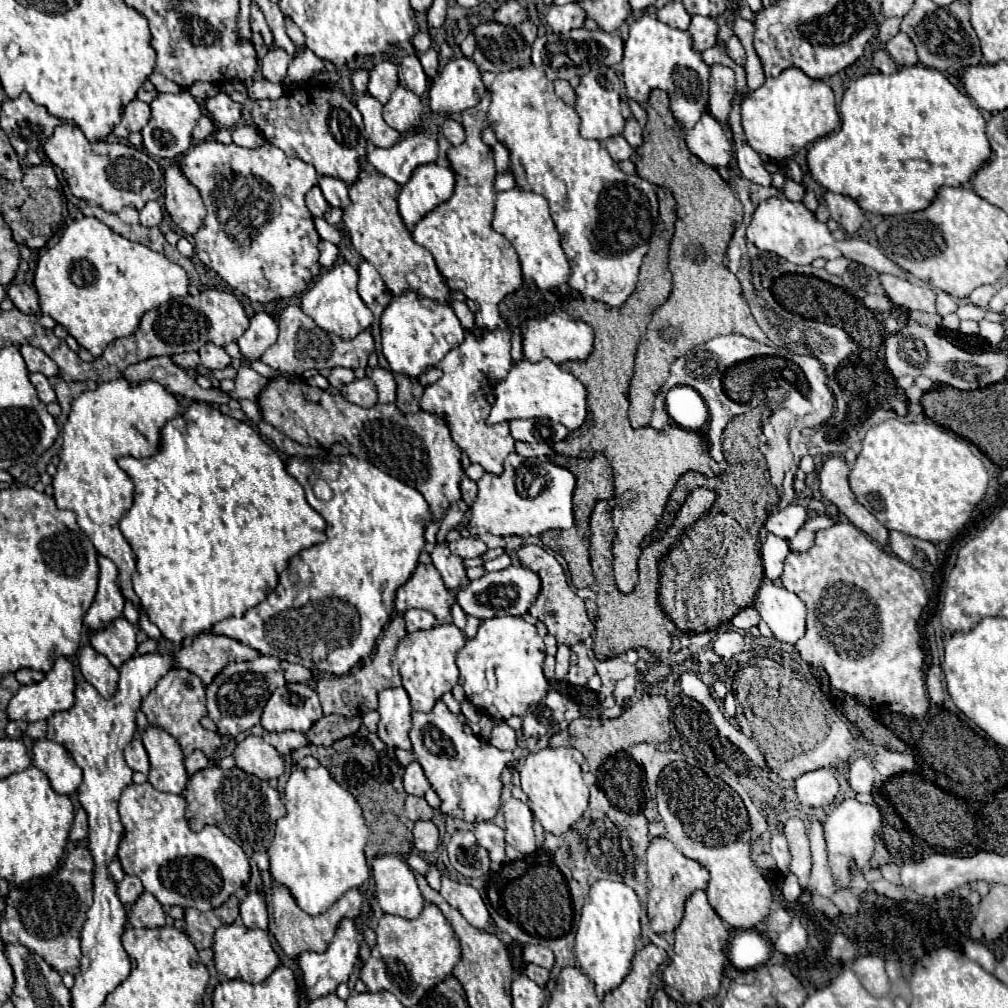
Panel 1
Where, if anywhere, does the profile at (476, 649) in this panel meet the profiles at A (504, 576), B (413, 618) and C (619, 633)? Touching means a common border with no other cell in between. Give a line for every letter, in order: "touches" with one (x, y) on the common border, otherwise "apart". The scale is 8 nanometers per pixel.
A: touches (497, 616)
B: apart
C: apart

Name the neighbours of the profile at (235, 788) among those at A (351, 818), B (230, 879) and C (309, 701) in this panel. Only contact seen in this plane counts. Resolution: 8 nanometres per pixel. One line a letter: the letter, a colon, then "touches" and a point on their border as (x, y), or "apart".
A: touches (277, 820)
B: touches (208, 825)
C: apart

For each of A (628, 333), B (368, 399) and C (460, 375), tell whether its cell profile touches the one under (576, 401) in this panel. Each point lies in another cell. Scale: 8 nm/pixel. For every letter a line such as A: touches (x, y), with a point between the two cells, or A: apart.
A: touches (586, 396)
B: apart
C: touches (489, 411)

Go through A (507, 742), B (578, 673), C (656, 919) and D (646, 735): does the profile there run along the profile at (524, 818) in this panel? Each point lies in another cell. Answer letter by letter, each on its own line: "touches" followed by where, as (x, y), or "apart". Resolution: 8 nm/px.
A: apart
B: apart
C: apart
D: apart

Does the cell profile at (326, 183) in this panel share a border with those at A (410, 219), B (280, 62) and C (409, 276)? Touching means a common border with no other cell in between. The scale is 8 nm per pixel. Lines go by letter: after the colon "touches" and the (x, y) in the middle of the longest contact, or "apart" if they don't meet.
A: apart
B: apart
C: touches (349, 197)

